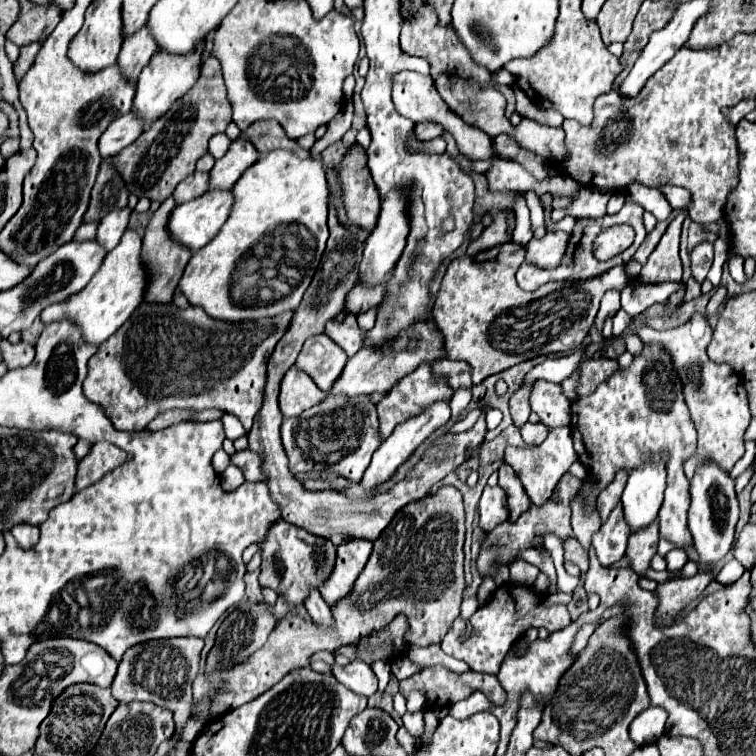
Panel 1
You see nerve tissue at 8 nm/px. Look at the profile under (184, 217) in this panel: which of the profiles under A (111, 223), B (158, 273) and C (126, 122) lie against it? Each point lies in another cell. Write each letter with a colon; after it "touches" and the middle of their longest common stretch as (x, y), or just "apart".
A: apart
B: touches (173, 237)
C: apart

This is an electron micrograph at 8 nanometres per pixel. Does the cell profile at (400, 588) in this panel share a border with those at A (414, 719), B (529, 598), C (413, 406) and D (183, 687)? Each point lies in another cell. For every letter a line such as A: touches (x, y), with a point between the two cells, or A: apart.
A: apart
B: touches (448, 628)
C: apart
D: touches (192, 688)

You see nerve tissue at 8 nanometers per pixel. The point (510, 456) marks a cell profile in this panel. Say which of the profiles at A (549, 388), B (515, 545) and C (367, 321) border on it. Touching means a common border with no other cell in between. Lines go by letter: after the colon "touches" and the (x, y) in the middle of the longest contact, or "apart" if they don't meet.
A: touches (558, 426)
B: touches (558, 480)
C: apart

